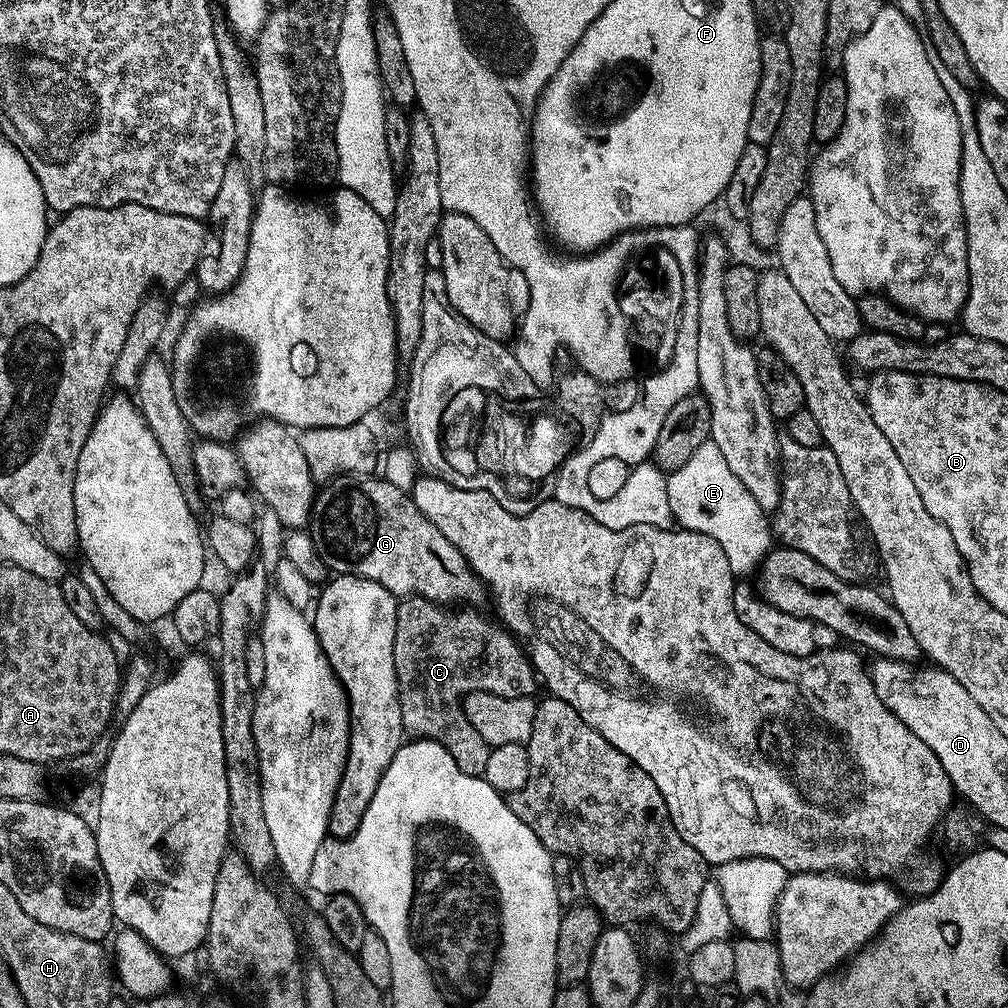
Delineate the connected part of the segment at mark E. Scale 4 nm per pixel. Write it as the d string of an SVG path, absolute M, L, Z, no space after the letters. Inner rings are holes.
M716 444L698 447L684 466L671 472L667 482L672 519L681 529L699 530L716 539L737 577L744 578L747 572L759 569L766 550L774 544L769 517L742 482L734 478L734 470L730 470Z

